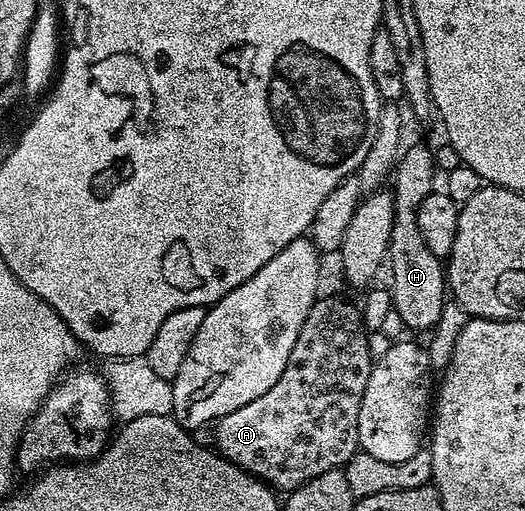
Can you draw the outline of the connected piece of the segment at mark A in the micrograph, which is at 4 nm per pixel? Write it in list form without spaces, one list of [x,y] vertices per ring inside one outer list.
[[[324,296],[318,297],[311,306],[277,384],[273,384],[265,396],[249,400],[245,408],[229,412],[213,426],[213,446],[217,453],[279,492],[290,492],[313,476],[346,467],[359,450],[361,400],[364,399],[374,360],[369,354],[367,334],[360,329],[362,315],[358,305],[337,296]]]

